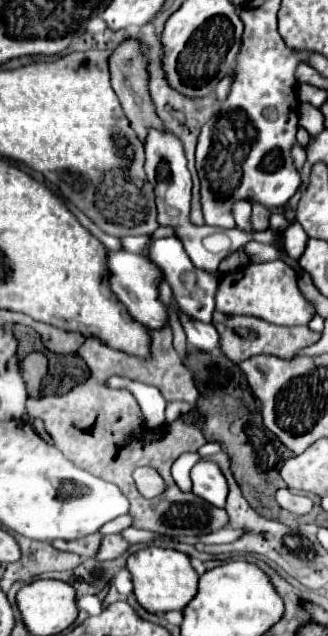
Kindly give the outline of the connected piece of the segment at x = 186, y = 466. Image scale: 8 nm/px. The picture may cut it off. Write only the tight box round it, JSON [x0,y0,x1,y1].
[172,453,200,491]

